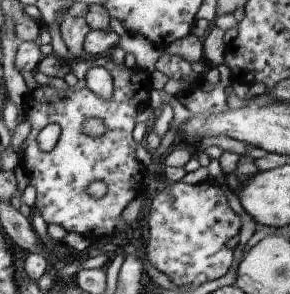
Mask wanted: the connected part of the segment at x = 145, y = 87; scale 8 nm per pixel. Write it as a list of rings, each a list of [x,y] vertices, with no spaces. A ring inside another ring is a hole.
[[[110,54],[69,59],[69,69],[78,77],[75,87],[63,91],[43,85],[31,91],[25,109],[26,119],[31,122],[32,128],[26,140],[22,165],[28,173],[30,184],[37,191],[34,210],[42,215],[47,224],[59,224],[67,232],[78,232],[95,241],[123,232],[127,225],[123,223],[121,212],[145,185],[145,166],[135,157],[137,144],[132,132],[137,112],[149,105],[150,75],[137,66],[130,69],[125,65],[115,65]],[[98,66],[108,70],[112,76],[115,97],[111,100],[103,100],[87,88],[87,73]],[[99,117],[107,128],[105,134],[99,137],[85,134],[81,127],[83,122],[88,118]],[[51,122],[59,124],[61,132],[57,146],[53,150],[44,151],[39,148],[37,137]],[[93,180],[103,180],[107,184],[108,191],[103,198],[91,198],[87,194],[87,186]]]

